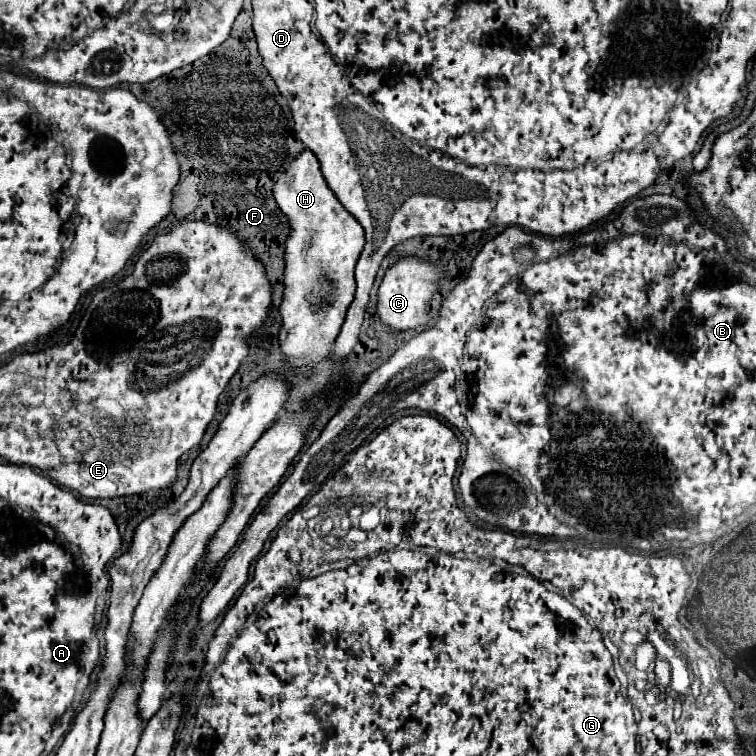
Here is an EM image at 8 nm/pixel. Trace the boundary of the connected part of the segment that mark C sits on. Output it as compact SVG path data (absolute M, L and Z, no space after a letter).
M400 259L384 275L378 289L378 315L384 325L394 331L424 329L430 325L428 309L432 307L432 297L436 293L436 283L442 279L442 269L428 263L426 259Z

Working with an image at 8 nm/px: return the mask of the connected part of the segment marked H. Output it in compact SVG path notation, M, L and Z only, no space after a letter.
M304 149L278 179L274 199L292 229L286 241L286 289L280 305L282 327L278 333L280 347L290 371L310 373L332 349L354 299L354 265L364 247L364 229L328 189L320 163L310 149Z

